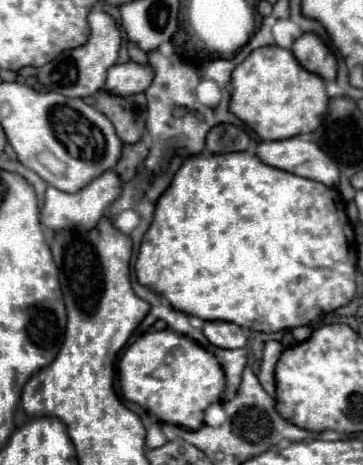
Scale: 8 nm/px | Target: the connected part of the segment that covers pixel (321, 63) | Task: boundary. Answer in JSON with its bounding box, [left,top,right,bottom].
[291,33,337,83]

